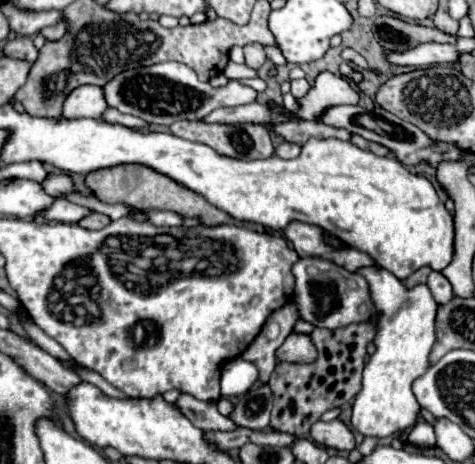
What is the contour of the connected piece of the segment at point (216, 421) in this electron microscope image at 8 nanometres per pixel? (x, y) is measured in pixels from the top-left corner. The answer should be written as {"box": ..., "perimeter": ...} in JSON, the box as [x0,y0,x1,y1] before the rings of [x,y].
{"box":[176,396,234,432],"perimeter":[[[180,396],[176,400],[176,408],[200,430],[208,432],[208,430],[234,430],[234,422],[228,416],[218,414],[216,404],[214,402],[200,402],[194,400],[192,396]]]}

